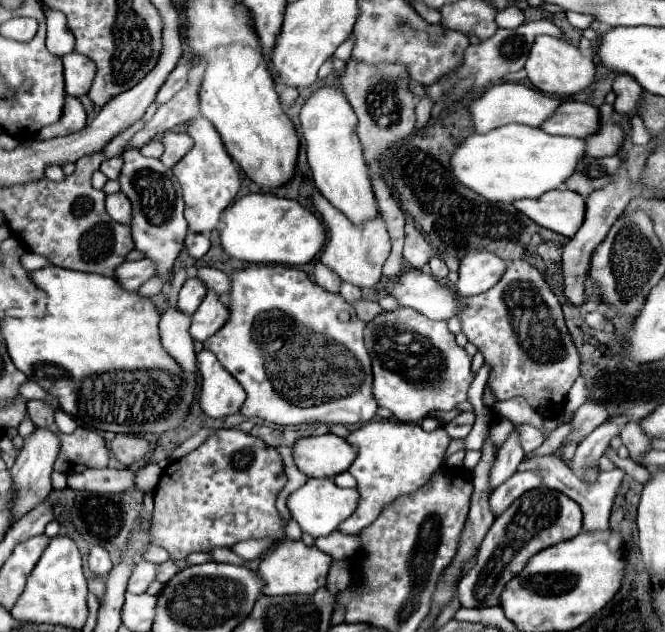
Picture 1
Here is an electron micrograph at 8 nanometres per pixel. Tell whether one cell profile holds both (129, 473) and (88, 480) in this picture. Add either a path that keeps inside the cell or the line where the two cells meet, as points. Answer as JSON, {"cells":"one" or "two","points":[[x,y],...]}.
{"cells":"one","points":[[104,486]]}

